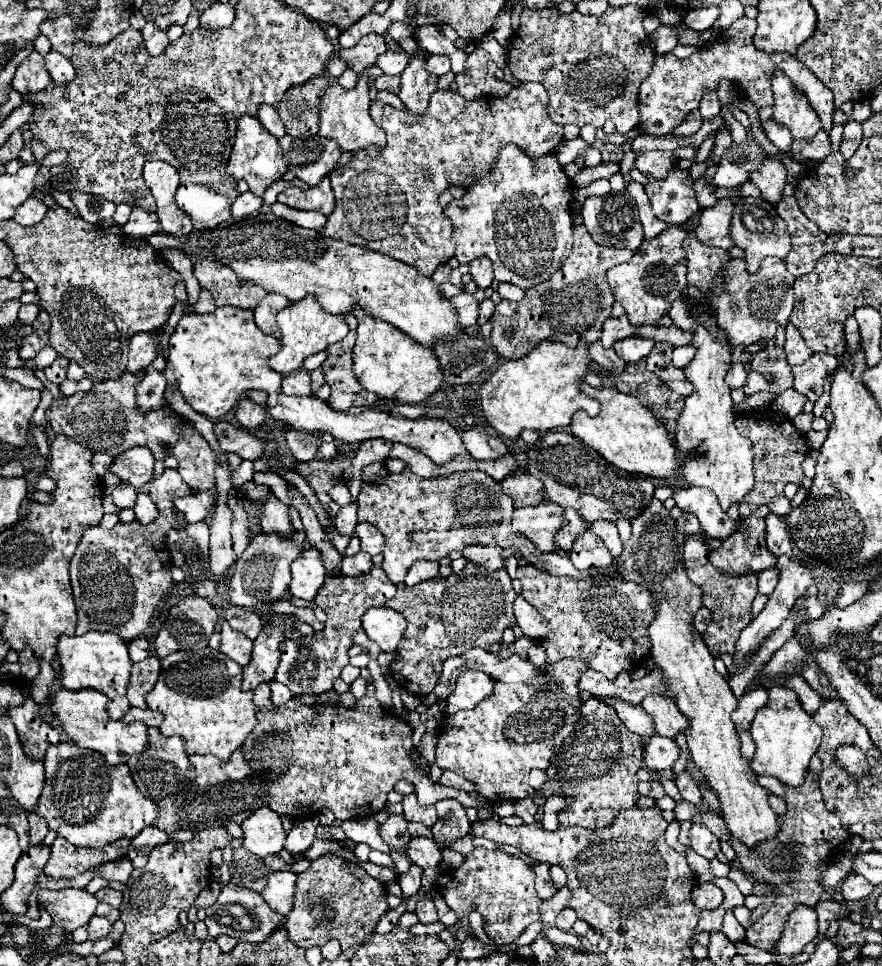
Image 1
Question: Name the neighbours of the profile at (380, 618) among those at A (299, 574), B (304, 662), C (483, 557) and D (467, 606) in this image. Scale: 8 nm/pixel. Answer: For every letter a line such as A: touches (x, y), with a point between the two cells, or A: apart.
A: apart
B: touches (365, 612)
C: apart
D: touches (405, 621)

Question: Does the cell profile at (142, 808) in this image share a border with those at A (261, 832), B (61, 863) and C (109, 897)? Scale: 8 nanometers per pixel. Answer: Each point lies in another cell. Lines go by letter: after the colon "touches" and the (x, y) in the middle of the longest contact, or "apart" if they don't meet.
A: apart
B: touches (73, 843)
C: apart

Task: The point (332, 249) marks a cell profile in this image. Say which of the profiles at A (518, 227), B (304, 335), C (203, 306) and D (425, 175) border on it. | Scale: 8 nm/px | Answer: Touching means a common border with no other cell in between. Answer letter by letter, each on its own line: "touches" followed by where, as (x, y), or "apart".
A: apart
B: touches (318, 304)
C: apart
D: touches (374, 251)

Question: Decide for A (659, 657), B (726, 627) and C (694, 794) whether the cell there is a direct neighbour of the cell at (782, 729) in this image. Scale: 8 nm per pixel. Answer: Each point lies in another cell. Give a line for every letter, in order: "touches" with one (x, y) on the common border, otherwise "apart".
A: touches (750, 769)
B: apart
C: apart

